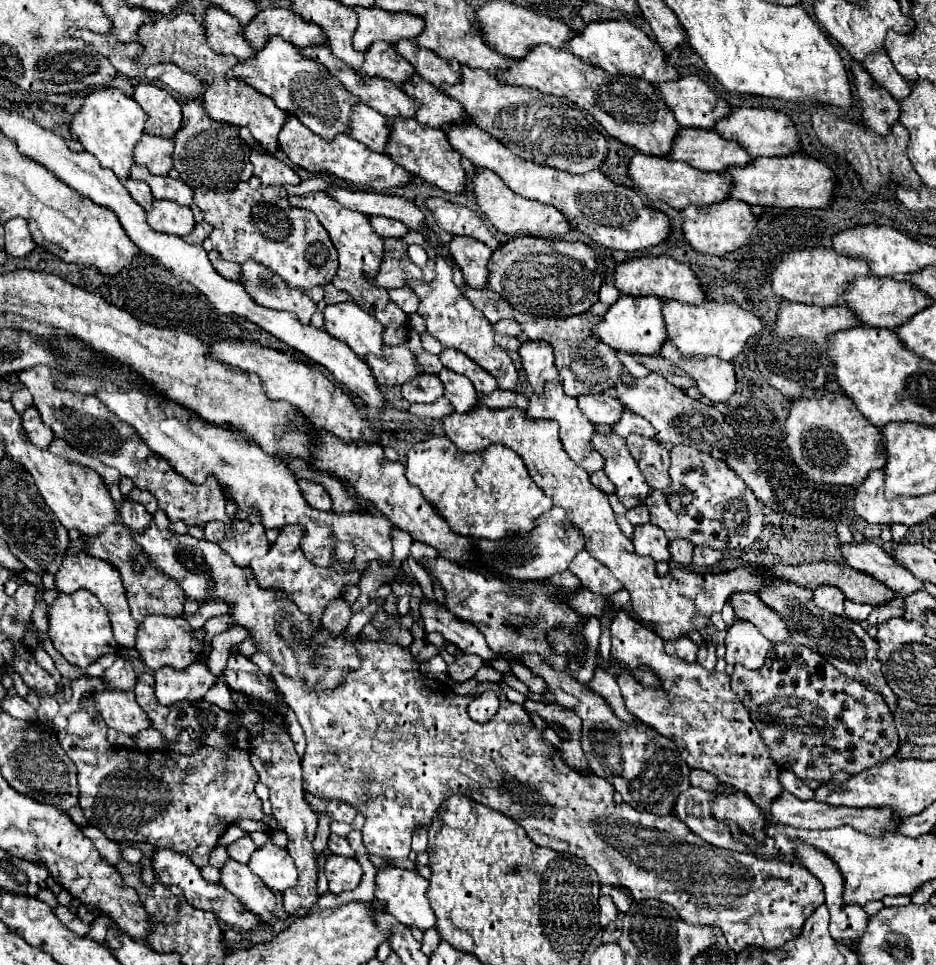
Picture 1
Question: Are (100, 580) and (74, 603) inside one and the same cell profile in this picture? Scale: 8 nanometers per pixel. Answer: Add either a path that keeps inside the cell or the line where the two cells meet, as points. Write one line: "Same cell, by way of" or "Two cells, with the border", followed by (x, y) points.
Two cells, with the border (59, 593), (70, 594), (80, 589), (93, 593), (105, 607), (105, 610), (108, 611), (114, 639), (120, 646), (120, 649)

